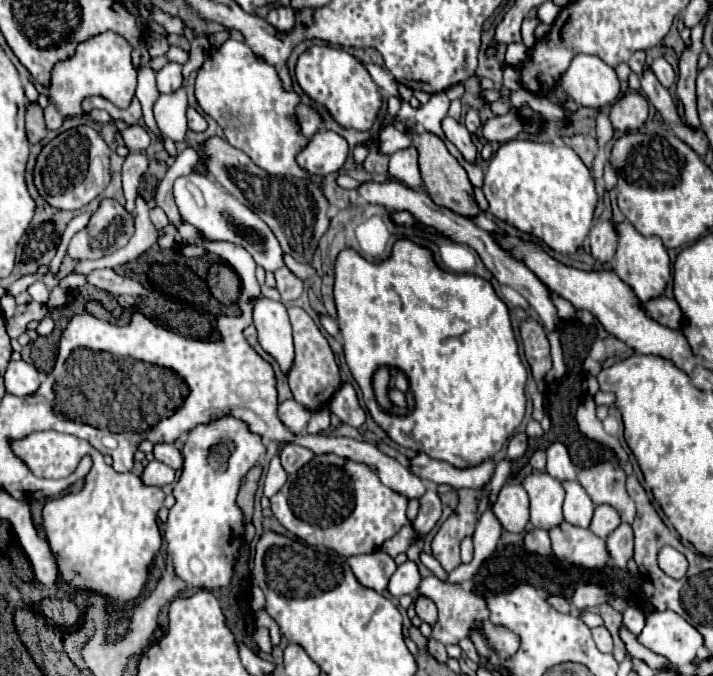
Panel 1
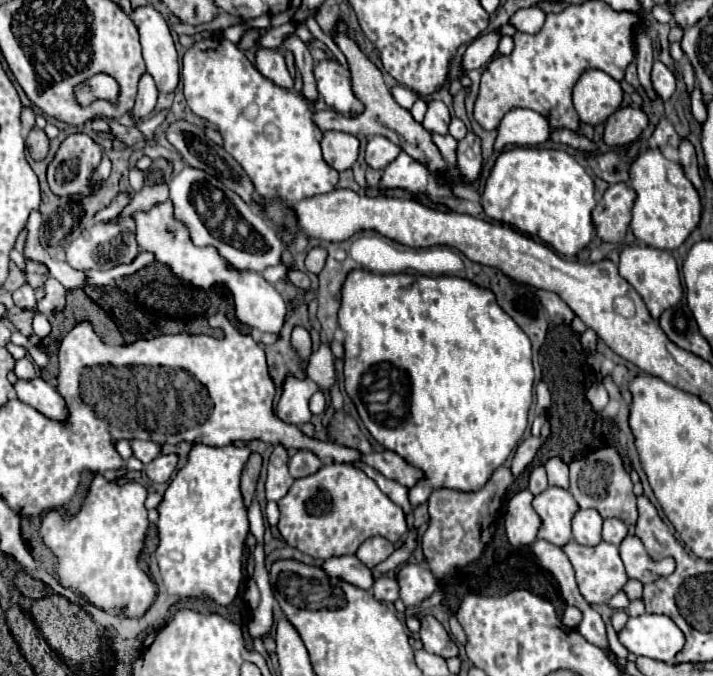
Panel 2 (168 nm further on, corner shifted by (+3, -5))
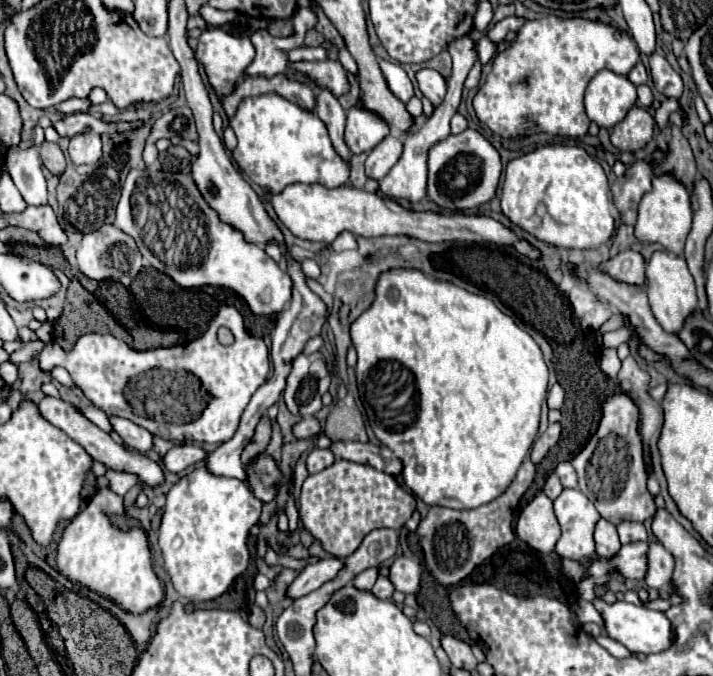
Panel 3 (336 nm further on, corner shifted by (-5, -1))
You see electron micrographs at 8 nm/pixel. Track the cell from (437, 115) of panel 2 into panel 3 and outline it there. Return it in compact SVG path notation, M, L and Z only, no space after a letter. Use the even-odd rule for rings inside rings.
M436 69L416 71L416 81L418 81L418 87L420 87L422 95L426 95L432 101L434 107L442 103L444 95L446 95L446 81Z

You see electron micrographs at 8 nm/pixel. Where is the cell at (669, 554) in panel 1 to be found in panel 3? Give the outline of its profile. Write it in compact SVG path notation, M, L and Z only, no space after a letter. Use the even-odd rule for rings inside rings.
M650 543L648 551L648 573L646 583L654 589L662 589L662 585L668 585L674 571L674 557L668 553L660 543Z

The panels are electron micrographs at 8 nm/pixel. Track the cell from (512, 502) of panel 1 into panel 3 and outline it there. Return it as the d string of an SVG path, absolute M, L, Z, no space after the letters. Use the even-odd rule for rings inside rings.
M538 493L520 513L516 521L518 537L528 543L538 553L552 553L556 541L560 539L560 525L554 515L552 501Z

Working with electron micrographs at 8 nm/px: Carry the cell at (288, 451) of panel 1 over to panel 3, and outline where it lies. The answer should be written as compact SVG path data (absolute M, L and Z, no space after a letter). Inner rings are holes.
M314 449L306 459L308 473L318 473L318 471L330 467L332 463L334 463L334 453L330 449Z

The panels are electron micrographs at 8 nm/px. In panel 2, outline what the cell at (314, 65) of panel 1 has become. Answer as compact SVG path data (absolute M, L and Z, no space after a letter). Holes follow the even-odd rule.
M326 59L314 67L314 77L318 93L328 107L342 115L360 115L364 111L364 103L352 93L348 67Z

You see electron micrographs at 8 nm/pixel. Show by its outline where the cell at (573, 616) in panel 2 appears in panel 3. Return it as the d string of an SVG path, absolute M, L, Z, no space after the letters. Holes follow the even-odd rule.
M594 599L594 607L604 619L606 637L622 643L630 653L660 653L672 645L672 625L662 611L652 611L646 605L634 605L626 601L604 603L602 599Z

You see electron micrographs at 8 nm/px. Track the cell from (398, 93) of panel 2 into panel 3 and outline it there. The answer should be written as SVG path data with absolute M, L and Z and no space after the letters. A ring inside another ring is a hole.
M380 59L378 65L380 65L380 71L382 71L384 79L386 79L388 89L390 89L400 101L406 103L406 101L414 95L414 89L412 89L412 83L410 83L406 71L404 71L398 63L384 61L384 59Z

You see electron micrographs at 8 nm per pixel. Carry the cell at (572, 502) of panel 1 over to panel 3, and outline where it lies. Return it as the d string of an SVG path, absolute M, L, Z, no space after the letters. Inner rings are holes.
M606 519L598 521L596 531L594 531L594 541L596 541L596 555L602 559L612 559L622 547L616 527Z

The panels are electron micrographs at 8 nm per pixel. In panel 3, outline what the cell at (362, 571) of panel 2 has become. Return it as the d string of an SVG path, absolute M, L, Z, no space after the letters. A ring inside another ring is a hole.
M334 557L332 559L322 559L314 565L308 565L306 569L302 569L298 573L298 577L286 589L286 597L288 599L298 599L302 595L308 595L308 593L316 591L320 585L334 579L340 569L342 569L342 561L334 559Z

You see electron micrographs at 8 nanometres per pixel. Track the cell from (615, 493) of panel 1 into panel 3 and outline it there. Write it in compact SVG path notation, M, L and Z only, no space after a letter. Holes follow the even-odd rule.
M616 393L602 403L602 419L586 447L572 459L578 473L578 489L596 505L598 513L618 525L622 521L644 523L656 515L656 503L646 489L648 473L638 433L638 407L626 393Z

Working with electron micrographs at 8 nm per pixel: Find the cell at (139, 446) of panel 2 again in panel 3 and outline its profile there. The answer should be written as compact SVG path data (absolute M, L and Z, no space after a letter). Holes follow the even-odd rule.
M116 415L108 417L108 421L110 421L112 429L122 437L126 447L136 449L140 453L146 453L146 451L152 449L152 435L144 427L132 423L132 421L124 419L124 417L116 417Z

